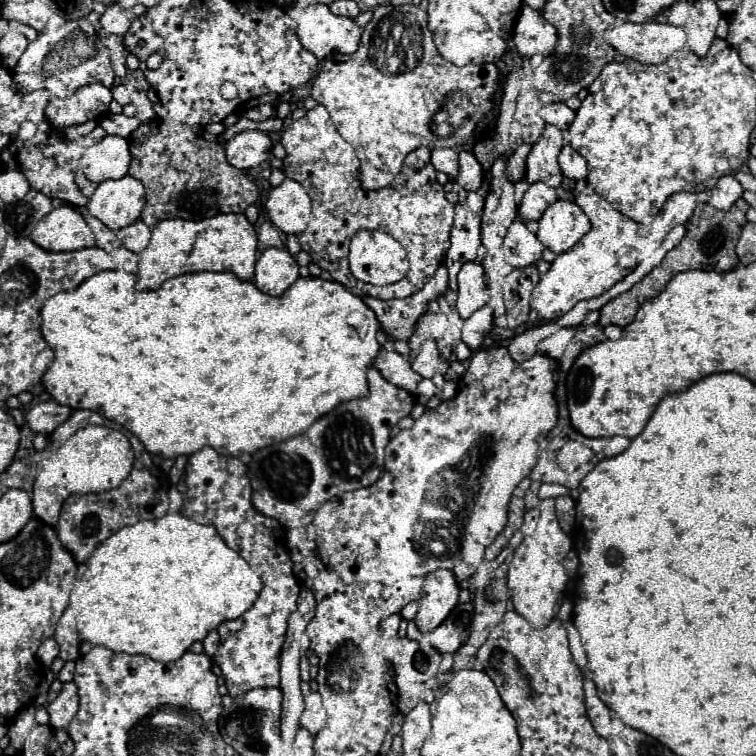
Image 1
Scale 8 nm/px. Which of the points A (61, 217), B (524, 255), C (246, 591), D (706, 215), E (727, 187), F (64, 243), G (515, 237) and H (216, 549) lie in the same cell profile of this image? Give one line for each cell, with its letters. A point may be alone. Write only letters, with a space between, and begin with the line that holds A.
A F
B G
C H
D
E

